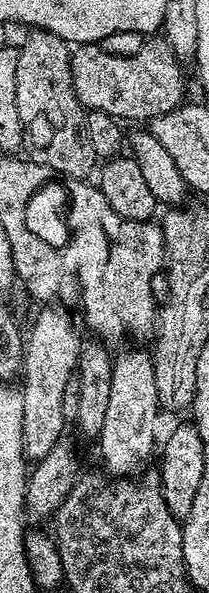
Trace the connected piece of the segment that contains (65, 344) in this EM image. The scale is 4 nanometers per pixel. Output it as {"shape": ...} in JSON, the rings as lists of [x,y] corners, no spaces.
{"shape":[[[53,306],[42,307],[45,309],[34,318],[29,332],[27,328],[23,379],[19,384],[23,398],[23,450],[33,462],[42,460],[66,431],[63,390],[67,390],[67,382],[74,379],[83,347],[72,318],[61,308],[49,307]]]}

